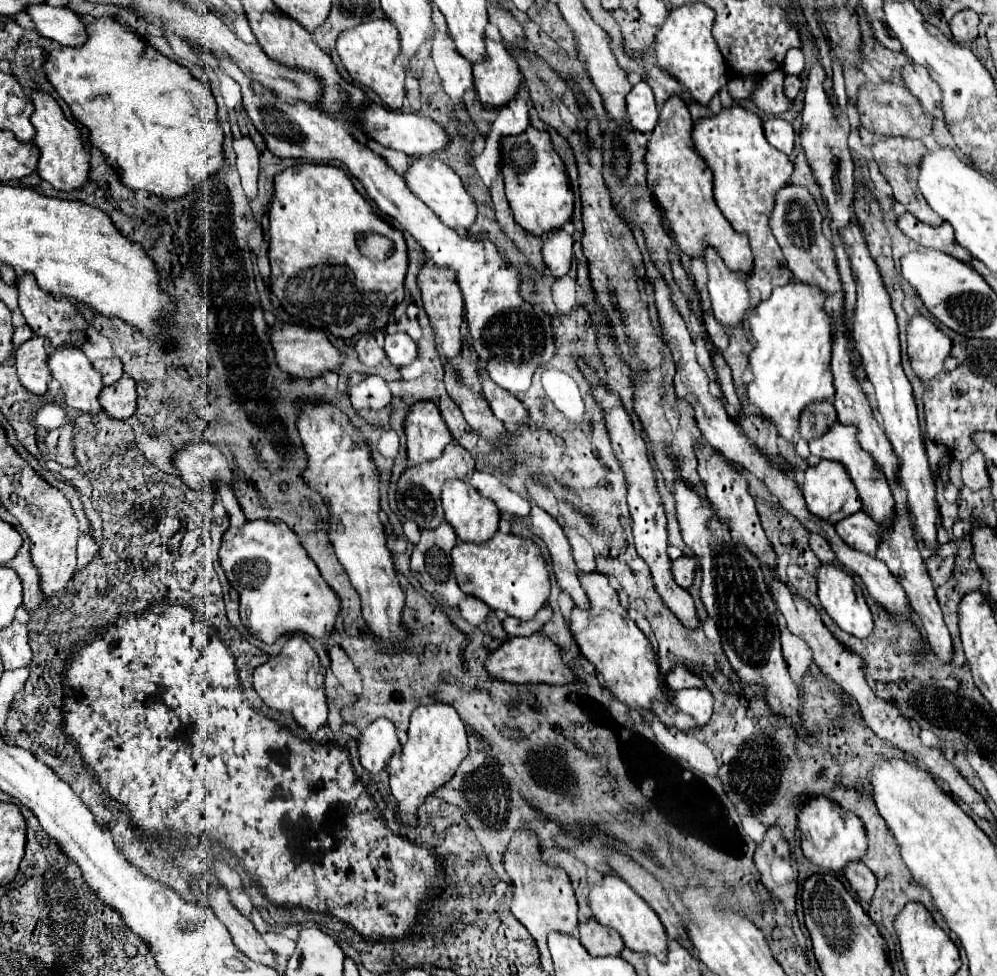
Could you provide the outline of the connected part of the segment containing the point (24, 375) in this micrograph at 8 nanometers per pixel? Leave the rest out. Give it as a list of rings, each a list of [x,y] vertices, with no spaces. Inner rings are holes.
[[[32,337],[16,349],[18,379],[34,395],[44,395],[48,391],[48,383],[52,379],[48,365],[44,363],[46,357],[48,357],[48,353],[46,353],[44,337]]]

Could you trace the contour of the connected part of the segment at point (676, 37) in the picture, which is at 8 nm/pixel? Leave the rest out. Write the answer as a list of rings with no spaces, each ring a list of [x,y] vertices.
[[[704,3],[682,5],[670,11],[666,23],[656,33],[654,39],[658,65],[664,71],[668,71],[676,81],[684,83],[690,89],[692,97],[702,105],[708,105],[710,99],[728,83],[726,63],[712,37],[712,25],[714,25],[714,13],[708,5]]]

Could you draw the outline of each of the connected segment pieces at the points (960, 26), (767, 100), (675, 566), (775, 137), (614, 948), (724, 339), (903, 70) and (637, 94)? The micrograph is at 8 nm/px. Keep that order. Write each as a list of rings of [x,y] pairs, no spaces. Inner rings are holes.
[[[964,9],[952,17],[950,31],[952,31],[956,41],[968,43],[968,41],[974,41],[978,37],[978,23],[980,23],[978,15],[970,9]]]
[[[776,69],[774,73],[766,75],[766,79],[758,85],[756,93],[752,95],[752,101],[764,113],[784,113],[784,111],[792,109],[794,99],[788,99],[784,95],[784,73],[782,73],[782,69]]]
[[[682,555],[680,559],[672,561],[672,573],[674,573],[676,583],[680,587],[688,589],[694,583],[694,573],[696,573],[696,561],[694,561],[694,557]]]
[[[768,119],[768,121],[764,121],[764,131],[766,131],[766,139],[768,139],[770,145],[774,145],[776,149],[780,149],[786,155],[792,153],[792,149],[794,149],[794,129],[788,121]]]
[[[588,919],[578,929],[580,929],[580,941],[588,949],[590,955],[596,955],[596,957],[612,955],[612,957],[616,957],[624,949],[622,937],[614,929],[608,929],[594,919]]]
[[[706,287],[700,289],[700,307],[702,307],[702,319],[704,319],[704,327],[706,327],[706,333],[708,333],[710,341],[712,341],[718,349],[726,349],[726,347],[728,347],[728,335],[726,335],[724,327],[722,327],[722,325],[714,319],[714,315],[712,315]]]
[[[908,63],[898,69],[898,75],[902,77],[908,91],[922,103],[924,111],[930,113],[932,117],[936,117],[936,107],[940,107],[942,93],[938,89],[938,85],[932,81],[932,77],[928,75],[928,71],[922,65]]]
[[[640,81],[632,87],[626,97],[626,109],[630,115],[630,123],[640,133],[650,133],[658,121],[658,109],[654,103],[652,89],[646,81]]]

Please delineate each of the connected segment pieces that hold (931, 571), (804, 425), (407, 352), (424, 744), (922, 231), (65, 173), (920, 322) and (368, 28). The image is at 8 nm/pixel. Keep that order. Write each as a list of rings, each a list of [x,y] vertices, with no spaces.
[[[944,543],[940,545],[940,553],[936,553],[936,557],[926,559],[926,569],[934,585],[944,585],[950,579],[954,557],[956,557],[954,547],[956,547],[954,543]]]
[[[830,401],[810,403],[800,415],[800,423],[798,423],[800,437],[810,441],[812,437],[822,435],[828,429],[828,425],[832,425],[834,419],[836,419],[836,411]]]
[[[406,333],[386,335],[384,351],[394,367],[406,367],[416,359],[416,343]]]
[[[434,703],[426,707],[418,707],[410,717],[408,741],[402,747],[400,755],[394,755],[388,763],[390,773],[390,789],[398,803],[396,819],[402,825],[418,823],[418,807],[424,805],[424,799],[434,793],[438,787],[446,785],[462,759],[468,755],[466,741],[466,725],[462,723],[456,709],[448,703]]]
[[[904,213],[898,217],[898,227],[904,235],[908,235],[912,241],[916,241],[922,247],[948,253],[964,263],[972,261],[972,255],[962,245],[956,245],[954,229],[948,223],[942,223],[940,227],[932,227],[932,225],[918,221],[914,215]]]
[[[32,91],[30,99],[34,103],[34,113],[30,121],[36,129],[32,145],[40,151],[40,159],[36,167],[38,175],[44,181],[50,181],[52,187],[60,191],[72,191],[80,187],[82,183],[86,183],[86,177],[88,177],[88,151],[82,145],[80,131],[64,117],[60,105],[54,101],[52,95],[44,91]]]
[[[914,315],[910,319],[906,333],[910,363],[924,385],[928,385],[930,379],[942,371],[952,343],[930,319],[922,315]]]
[[[376,19],[368,21],[364,25],[358,25],[356,29],[346,29],[338,35],[338,55],[350,73],[350,77],[356,83],[362,83],[370,87],[386,107],[390,109],[402,109],[404,105],[404,77],[406,69],[400,57],[400,39],[398,29],[388,19]]]

